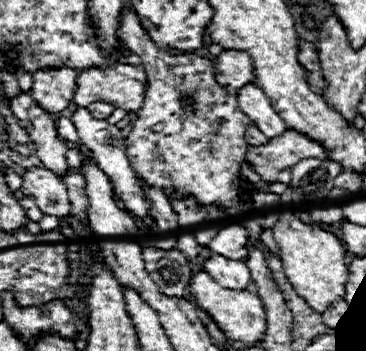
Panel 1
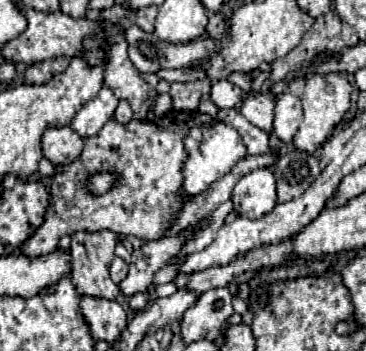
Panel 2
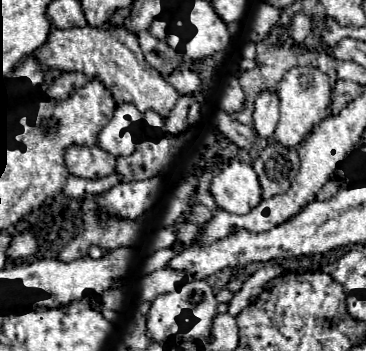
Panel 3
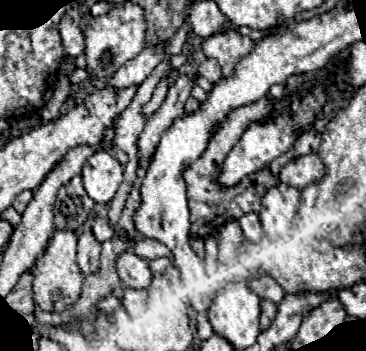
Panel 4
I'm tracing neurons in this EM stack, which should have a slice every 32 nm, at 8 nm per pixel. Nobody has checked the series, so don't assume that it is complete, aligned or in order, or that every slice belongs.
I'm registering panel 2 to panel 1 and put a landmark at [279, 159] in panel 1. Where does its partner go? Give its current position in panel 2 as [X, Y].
[137, 88]

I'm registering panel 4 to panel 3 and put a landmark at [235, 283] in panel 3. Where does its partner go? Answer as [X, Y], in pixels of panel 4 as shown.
[79, 86]

